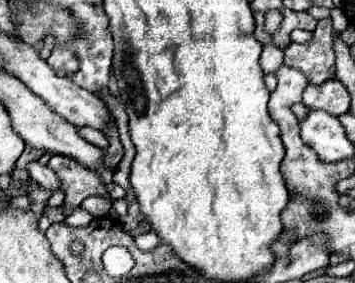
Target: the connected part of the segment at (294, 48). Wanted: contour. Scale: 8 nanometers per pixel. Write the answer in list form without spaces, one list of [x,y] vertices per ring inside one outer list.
[[[321,19],[313,31],[313,39],[307,43],[291,43],[285,53],[285,65],[305,73],[311,85],[321,85],[335,77],[335,49],[333,41],[337,31],[331,19]]]

